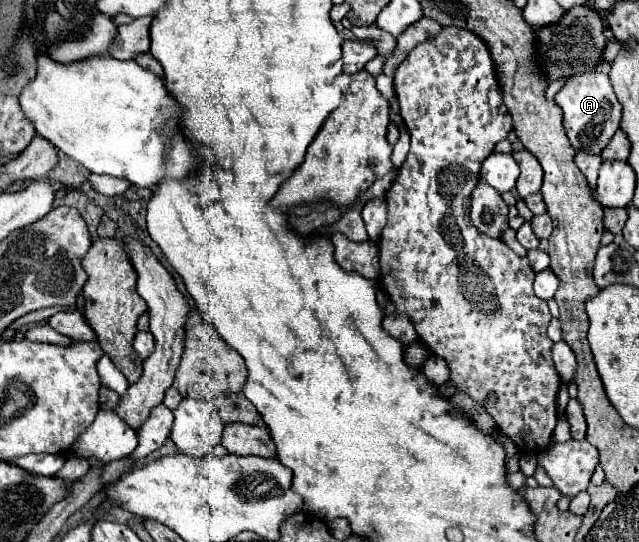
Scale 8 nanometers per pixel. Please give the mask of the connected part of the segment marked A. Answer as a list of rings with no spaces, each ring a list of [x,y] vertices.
[[[594,71],[594,73],[568,79],[564,87],[556,93],[554,101],[564,113],[564,129],[572,147],[576,151],[600,155],[602,149],[610,143],[612,135],[618,131],[620,119],[622,119],[622,105],[610,85],[608,75]]]

